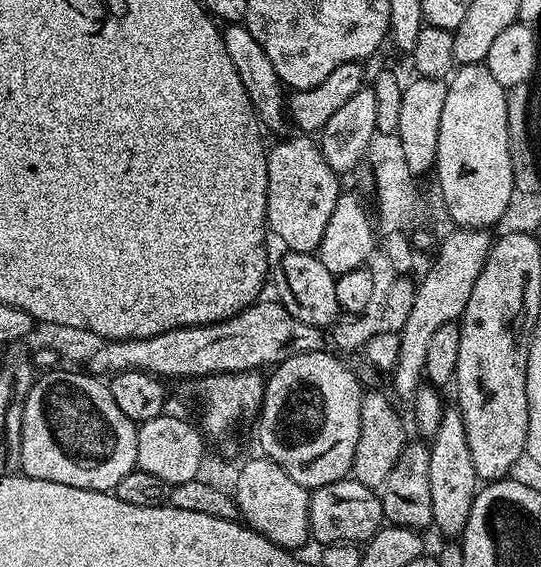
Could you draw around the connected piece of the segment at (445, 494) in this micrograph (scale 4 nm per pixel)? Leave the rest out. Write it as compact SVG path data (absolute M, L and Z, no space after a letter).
M448 406L441 414L440 426L437 428L429 443L428 480L431 485L432 516L436 530L440 530L446 538L456 538L466 528L471 506L478 491L478 477L472 465L472 454L468 449L468 438L465 435L464 420L456 406Z

